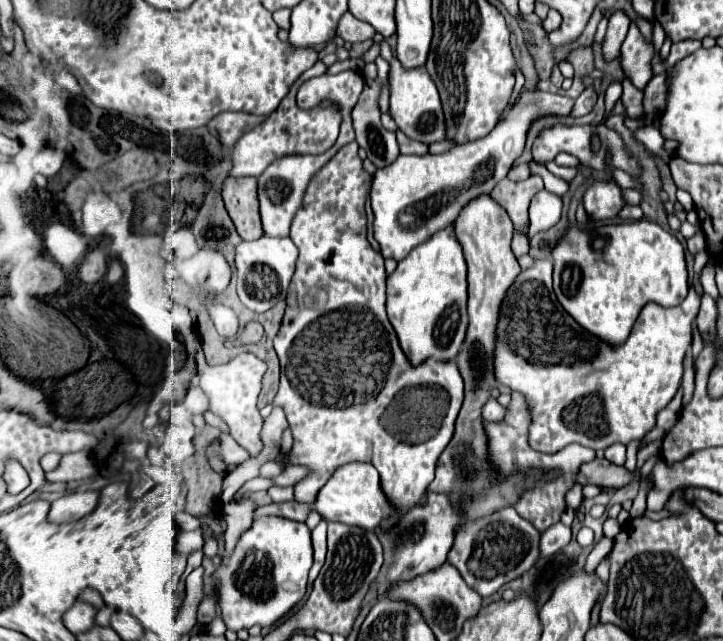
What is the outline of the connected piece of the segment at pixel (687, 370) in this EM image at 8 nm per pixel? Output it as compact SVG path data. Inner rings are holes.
M689 350L684 359L684 373L682 378L683 389L683 405L686 405L691 401L695 385L694 385L694 371L693 371L693 355Z

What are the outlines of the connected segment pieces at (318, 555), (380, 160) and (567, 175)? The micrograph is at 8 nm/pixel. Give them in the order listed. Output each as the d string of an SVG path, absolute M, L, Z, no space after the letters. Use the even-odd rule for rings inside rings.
M321 521L313 531L311 531L311 541L313 541L313 551L315 551L315 561L309 571L309 581L313 583L319 569L325 563L325 551L327 551L327 523Z
M367 79L365 89L363 89L359 103L355 105L351 117L353 117L353 127L355 127L359 147L363 147L367 151L367 159L377 169L383 169L399 157L399 145L395 139L395 133L383 129L383 125L381 125L377 95L379 95L379 85L375 81Z
M554 161L546 163L545 167L554 175L564 179L567 182L570 182L575 177L577 172L574 167L558 166Z

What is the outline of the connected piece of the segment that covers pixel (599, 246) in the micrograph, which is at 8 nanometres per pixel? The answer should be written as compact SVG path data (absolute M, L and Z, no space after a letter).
M651 221L601 225L595 231L569 227L551 249L553 289L563 309L589 333L611 345L627 339L639 311L649 301L675 307L687 297L683 243Z

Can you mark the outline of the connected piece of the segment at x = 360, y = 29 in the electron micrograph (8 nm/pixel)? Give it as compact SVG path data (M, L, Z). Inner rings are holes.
M349 11L339 19L337 23L337 35L345 41L345 43L359 43L359 41L367 41L373 39L375 29L371 25L367 25L365 21L355 19Z

